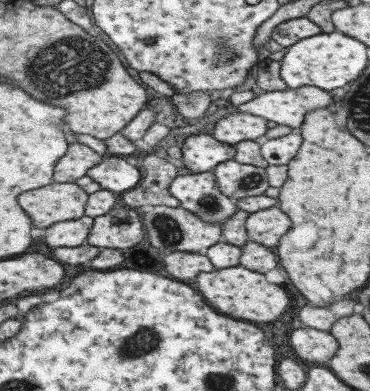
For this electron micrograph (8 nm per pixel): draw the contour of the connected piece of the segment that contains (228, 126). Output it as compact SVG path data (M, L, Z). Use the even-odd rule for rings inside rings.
M228 113L214 123L212 137L216 141L235 145L239 141L255 141L266 133L266 120L250 113Z

